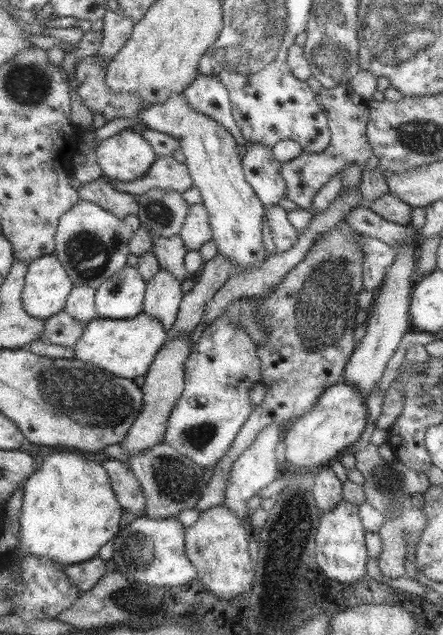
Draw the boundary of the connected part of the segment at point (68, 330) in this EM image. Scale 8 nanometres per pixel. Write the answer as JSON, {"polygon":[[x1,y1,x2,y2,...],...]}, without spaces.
{"polygon":[[61,310,47,319,42,339,47,340,50,344,73,348,73,345,80,340,85,324]]}

